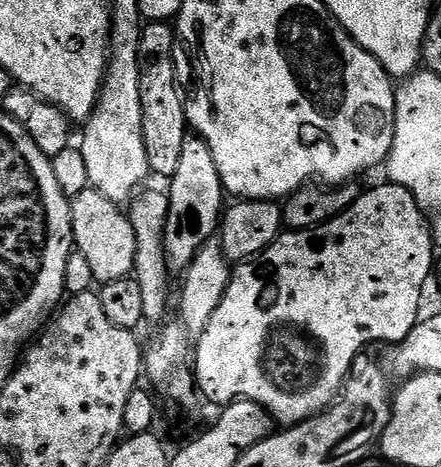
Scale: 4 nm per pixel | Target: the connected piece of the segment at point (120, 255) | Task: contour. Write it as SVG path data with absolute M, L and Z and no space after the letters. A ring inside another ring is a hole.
M93 189L75 197L70 204L70 212L76 249L88 257L95 280L103 284L127 278L134 270L136 257L136 237L132 233L127 212Z

